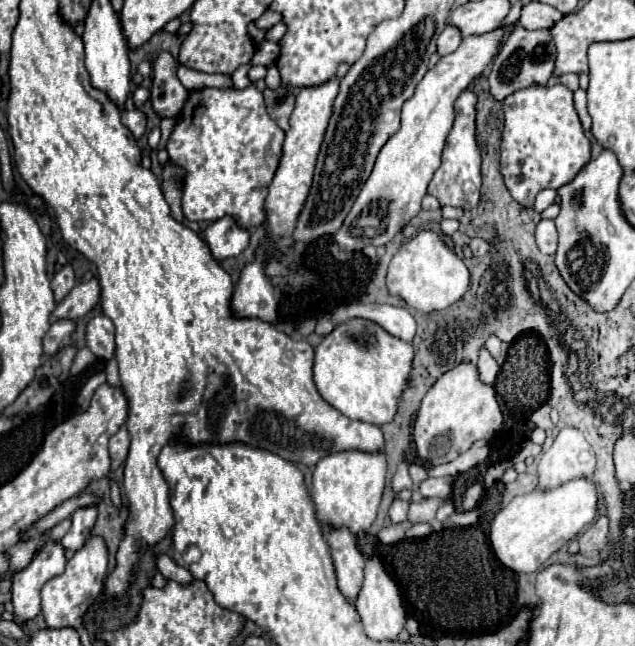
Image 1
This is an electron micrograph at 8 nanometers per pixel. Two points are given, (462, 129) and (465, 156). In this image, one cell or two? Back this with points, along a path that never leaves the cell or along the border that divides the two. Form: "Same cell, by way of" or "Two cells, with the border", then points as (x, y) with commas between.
Same cell, by way of (465, 142)

